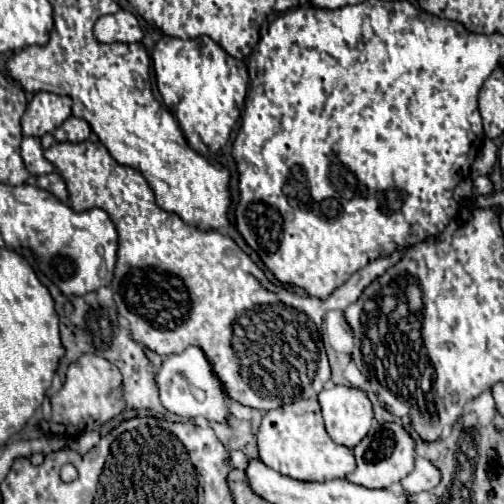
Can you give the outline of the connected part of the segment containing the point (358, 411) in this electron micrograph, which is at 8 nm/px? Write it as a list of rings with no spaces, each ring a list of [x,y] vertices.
[[[333,386],[319,394],[319,404],[325,430],[333,442],[355,448],[371,430],[373,410],[363,390]]]

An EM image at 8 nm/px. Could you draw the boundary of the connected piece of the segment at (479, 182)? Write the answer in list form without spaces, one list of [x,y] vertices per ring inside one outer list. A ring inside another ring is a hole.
[[[479,176],[473,182],[473,194],[491,194],[493,192],[493,182],[489,176]]]

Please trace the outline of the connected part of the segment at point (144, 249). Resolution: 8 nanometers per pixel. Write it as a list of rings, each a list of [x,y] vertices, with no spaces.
[[[87,140],[87,142],[81,142],[81,144],[55,142],[51,148],[45,150],[45,158],[57,168],[57,172],[59,172],[61,178],[65,180],[67,190],[69,190],[69,198],[71,198],[71,208],[73,208],[75,212],[85,212],[85,210],[91,210],[91,208],[101,208],[101,210],[105,210],[105,212],[109,214],[111,222],[113,222],[115,228],[117,228],[117,234],[119,234],[119,250],[117,250],[115,274],[113,274],[113,280],[111,280],[109,288],[111,288],[111,292],[113,292],[115,306],[119,306],[119,314],[121,314],[125,320],[129,320],[129,330],[131,330],[133,340],[139,342],[139,344],[143,344],[143,346],[147,346],[149,350],[157,352],[159,356],[177,354],[177,352],[185,350],[187,346],[199,346],[199,348],[205,352],[207,360],[211,362],[215,376],[221,380],[221,384],[223,384],[223,388],[225,388],[225,394],[227,394],[231,400],[235,400],[235,402],[239,402],[239,404],[243,404],[243,406],[255,408],[255,410],[279,408],[279,406],[283,406],[283,404],[287,404],[287,402],[293,402],[293,400],[303,398],[307,392],[309,392],[309,394],[315,394],[317,390],[323,388],[323,384],[329,380],[329,364],[319,362],[321,358],[325,358],[321,334],[319,334],[319,328],[317,328],[317,326],[321,326],[323,314],[325,314],[329,308],[331,308],[331,310],[341,310],[341,306],[351,306],[353,302],[357,302],[359,296],[363,294],[363,290],[365,290],[373,280],[377,280],[379,276],[383,276],[391,266],[395,266],[399,260],[403,260],[403,256],[405,256],[405,252],[407,252],[407,248],[399,248],[399,250],[395,250],[395,252],[391,252],[391,254],[387,254],[387,256],[375,258],[375,260],[369,262],[365,268],[361,268],[359,272],[355,272],[343,286],[339,286],[339,290],[335,290],[335,294],[331,294],[331,298],[327,298],[327,300],[323,300],[323,302],[319,302],[317,298],[311,298],[311,296],[299,298],[295,292],[289,292],[289,290],[285,290],[283,286],[277,288],[277,286],[269,284],[269,280],[265,278],[263,270],[259,270],[257,264],[253,264],[251,258],[249,258],[231,238],[223,236],[223,234],[217,232],[217,230],[199,230],[197,226],[185,224],[177,214],[171,214],[171,212],[165,212],[163,208],[159,208],[159,206],[155,204],[155,196],[153,196],[149,184],[145,182],[145,178],[143,178],[137,170],[117,164],[101,142],[97,142],[97,144],[93,144],[93,142],[89,142],[89,140]]]

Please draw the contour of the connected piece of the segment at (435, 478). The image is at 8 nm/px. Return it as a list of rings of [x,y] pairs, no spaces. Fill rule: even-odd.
[[[415,458],[415,468],[413,472],[409,472],[403,480],[401,480],[401,486],[405,488],[407,494],[417,494],[417,492],[425,492],[425,490],[431,490],[439,484],[441,480],[441,474],[439,470],[427,462],[425,458]]]

